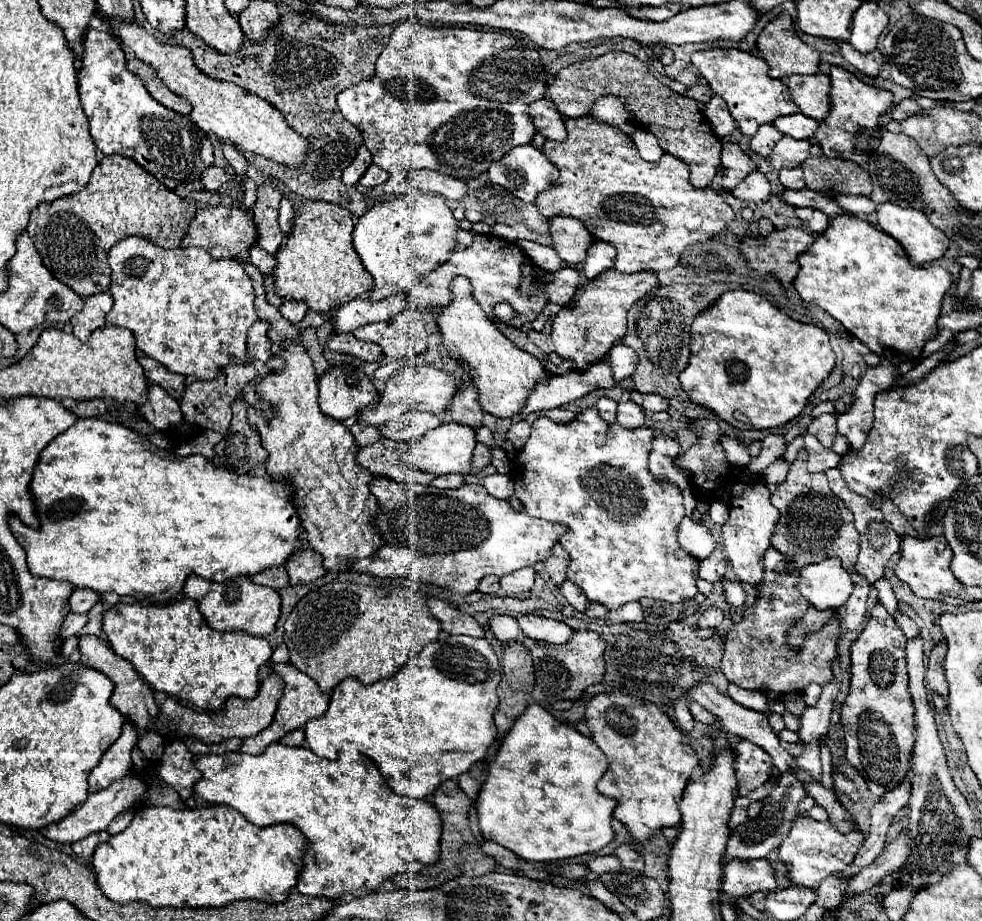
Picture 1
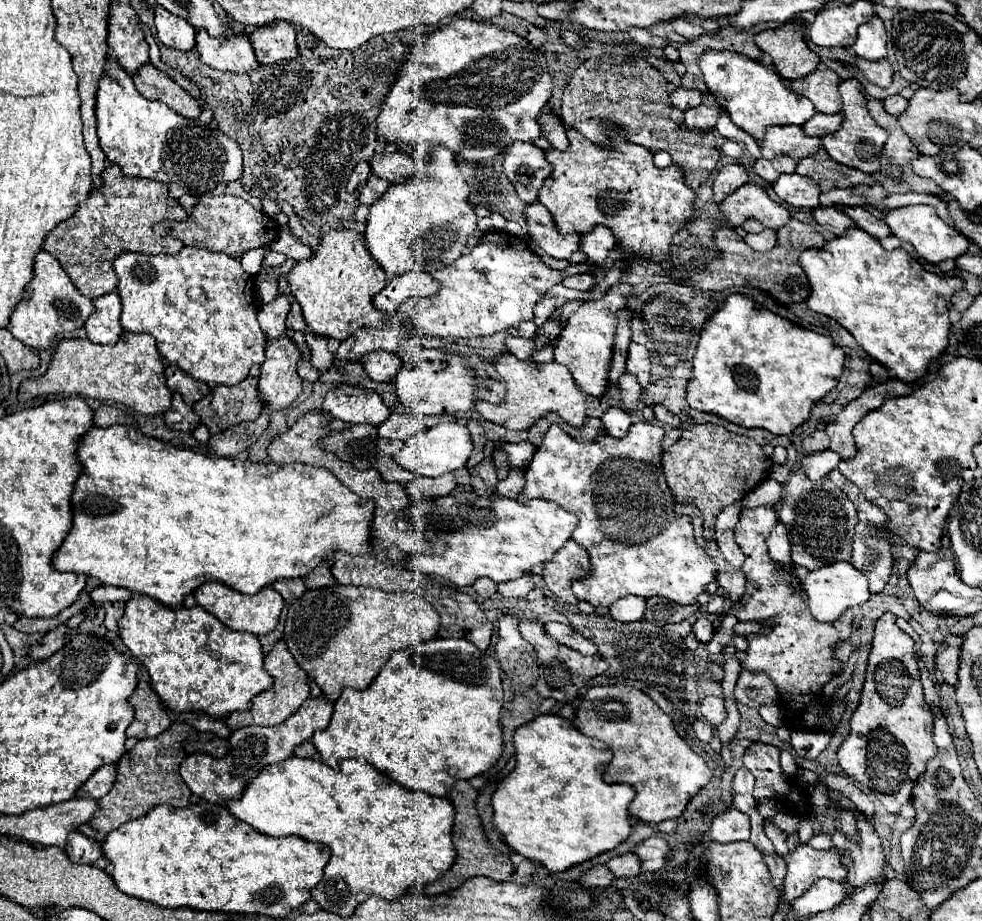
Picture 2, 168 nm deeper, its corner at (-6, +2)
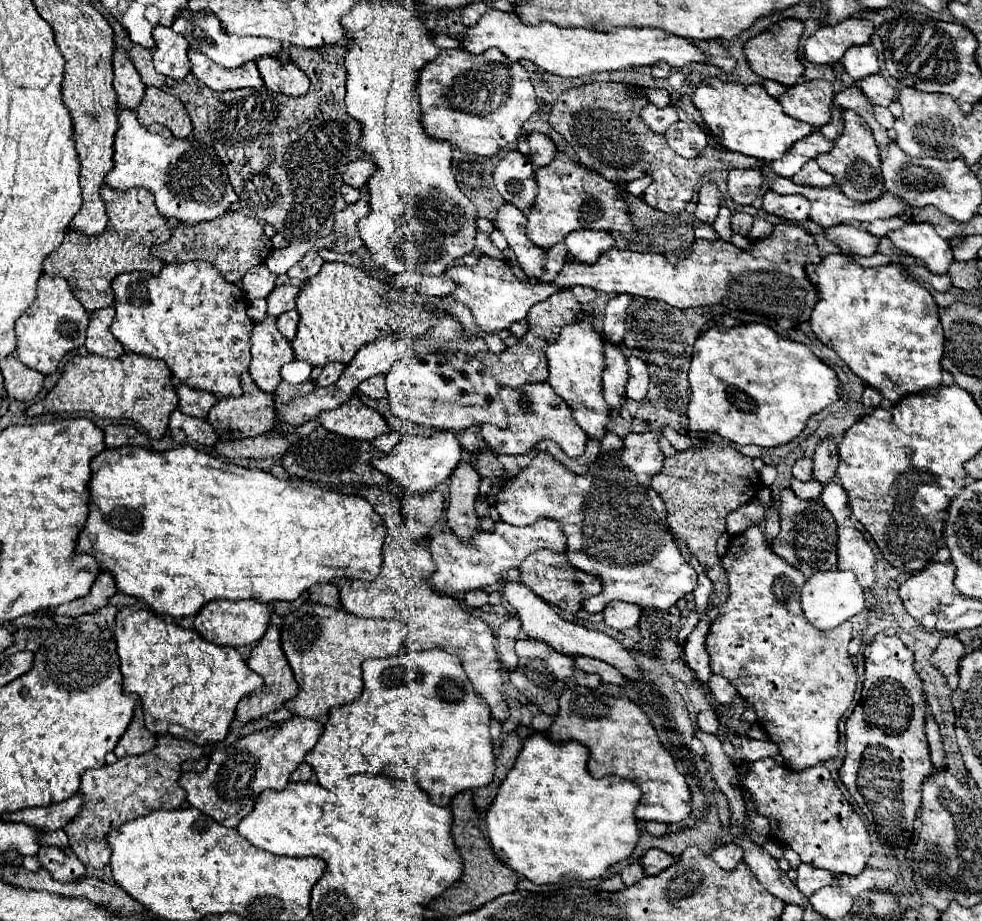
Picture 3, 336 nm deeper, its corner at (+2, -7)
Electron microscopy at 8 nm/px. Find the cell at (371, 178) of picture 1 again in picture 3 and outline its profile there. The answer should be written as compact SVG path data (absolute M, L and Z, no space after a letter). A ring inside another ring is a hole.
M357 200L355 204L349 204L345 210L335 214L335 234L337 234L337 242L333 246L335 252L355 252L357 248L363 246L357 222L367 214L369 214L367 200Z

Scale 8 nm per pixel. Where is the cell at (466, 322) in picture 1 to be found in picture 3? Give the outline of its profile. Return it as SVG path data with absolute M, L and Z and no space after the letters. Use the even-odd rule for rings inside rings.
M539 382L533 386L525 386L519 390L513 390L509 386L499 388L499 398L505 404L509 426L501 430L493 424L483 424L481 434L483 440L497 452L497 454L527 454L539 440L549 438L555 440L567 456L581 456L585 452L587 434L577 426L577 420L573 418L573 410L565 404L565 400L555 394L555 390L549 386L549 382Z

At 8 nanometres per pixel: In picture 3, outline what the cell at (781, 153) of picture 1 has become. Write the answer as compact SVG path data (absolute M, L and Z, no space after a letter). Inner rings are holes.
M735 168L729 172L727 190L729 196L739 204L753 204L763 186L763 172L753 168Z

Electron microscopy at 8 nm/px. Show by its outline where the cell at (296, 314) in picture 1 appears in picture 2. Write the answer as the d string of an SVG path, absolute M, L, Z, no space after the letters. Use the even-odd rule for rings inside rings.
M297 301L291 303L291 311L287 315L287 329L289 331L303 331L305 329L305 321L303 321L303 315L301 315L301 307Z

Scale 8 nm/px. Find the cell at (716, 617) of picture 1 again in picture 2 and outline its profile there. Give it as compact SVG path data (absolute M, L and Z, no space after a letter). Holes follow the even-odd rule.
M705 617L697 619L695 625L693 625L693 633L695 633L695 637L697 637L701 643L707 645L707 643L711 641L711 637L713 637L713 625L711 625L711 621L707 621Z

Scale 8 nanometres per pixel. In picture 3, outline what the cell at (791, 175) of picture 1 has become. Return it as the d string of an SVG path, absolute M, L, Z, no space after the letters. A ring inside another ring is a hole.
M767 190L763 194L763 210L789 222L801 222L809 218L809 200L803 194L777 194Z

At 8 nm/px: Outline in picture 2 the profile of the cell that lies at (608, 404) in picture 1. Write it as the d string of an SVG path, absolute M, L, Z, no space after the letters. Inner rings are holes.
M609 407L603 415L603 425L605 425L605 431L615 437L615 439L621 439L627 435L629 431L629 425L631 425L631 419L629 415L619 409L619 407Z

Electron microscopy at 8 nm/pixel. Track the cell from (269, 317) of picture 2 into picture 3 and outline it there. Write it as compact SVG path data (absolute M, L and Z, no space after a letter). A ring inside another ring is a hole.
M283 284L277 286L269 296L267 296L267 316L279 318L283 312L289 312L295 308L295 296L297 296L299 286L295 284Z

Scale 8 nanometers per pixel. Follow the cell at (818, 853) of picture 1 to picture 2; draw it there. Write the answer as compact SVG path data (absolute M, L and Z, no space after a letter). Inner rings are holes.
M799 845L793 853L785 855L787 861L787 877L783 885L783 901L793 903L801 897L817 879L845 879L845 869L841 869L841 857L837 857L837 849L817 851L809 845Z

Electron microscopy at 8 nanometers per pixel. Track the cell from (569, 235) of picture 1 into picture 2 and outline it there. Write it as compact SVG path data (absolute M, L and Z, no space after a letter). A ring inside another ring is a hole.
M531 203L523 211L525 215L525 227L529 237L551 257L555 259L569 259L571 253L579 249L577 241L581 235L559 235L557 229L553 229L551 213L541 203Z

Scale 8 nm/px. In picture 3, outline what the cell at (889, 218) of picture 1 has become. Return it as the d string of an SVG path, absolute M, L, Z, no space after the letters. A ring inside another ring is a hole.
M907 222L903 228L891 230L887 238L905 254L917 258L917 262L933 274L947 274L953 262L951 246L929 222Z

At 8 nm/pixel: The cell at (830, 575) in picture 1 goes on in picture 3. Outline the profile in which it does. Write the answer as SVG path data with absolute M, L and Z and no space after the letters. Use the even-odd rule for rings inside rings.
M831 570L831 572L817 572L813 574L803 590L801 590L801 606L805 620L815 626L817 630L833 630L841 622L849 620L851 616L859 614L865 608L865 598L863 598L863 588L859 586L855 574L843 572L843 570Z

